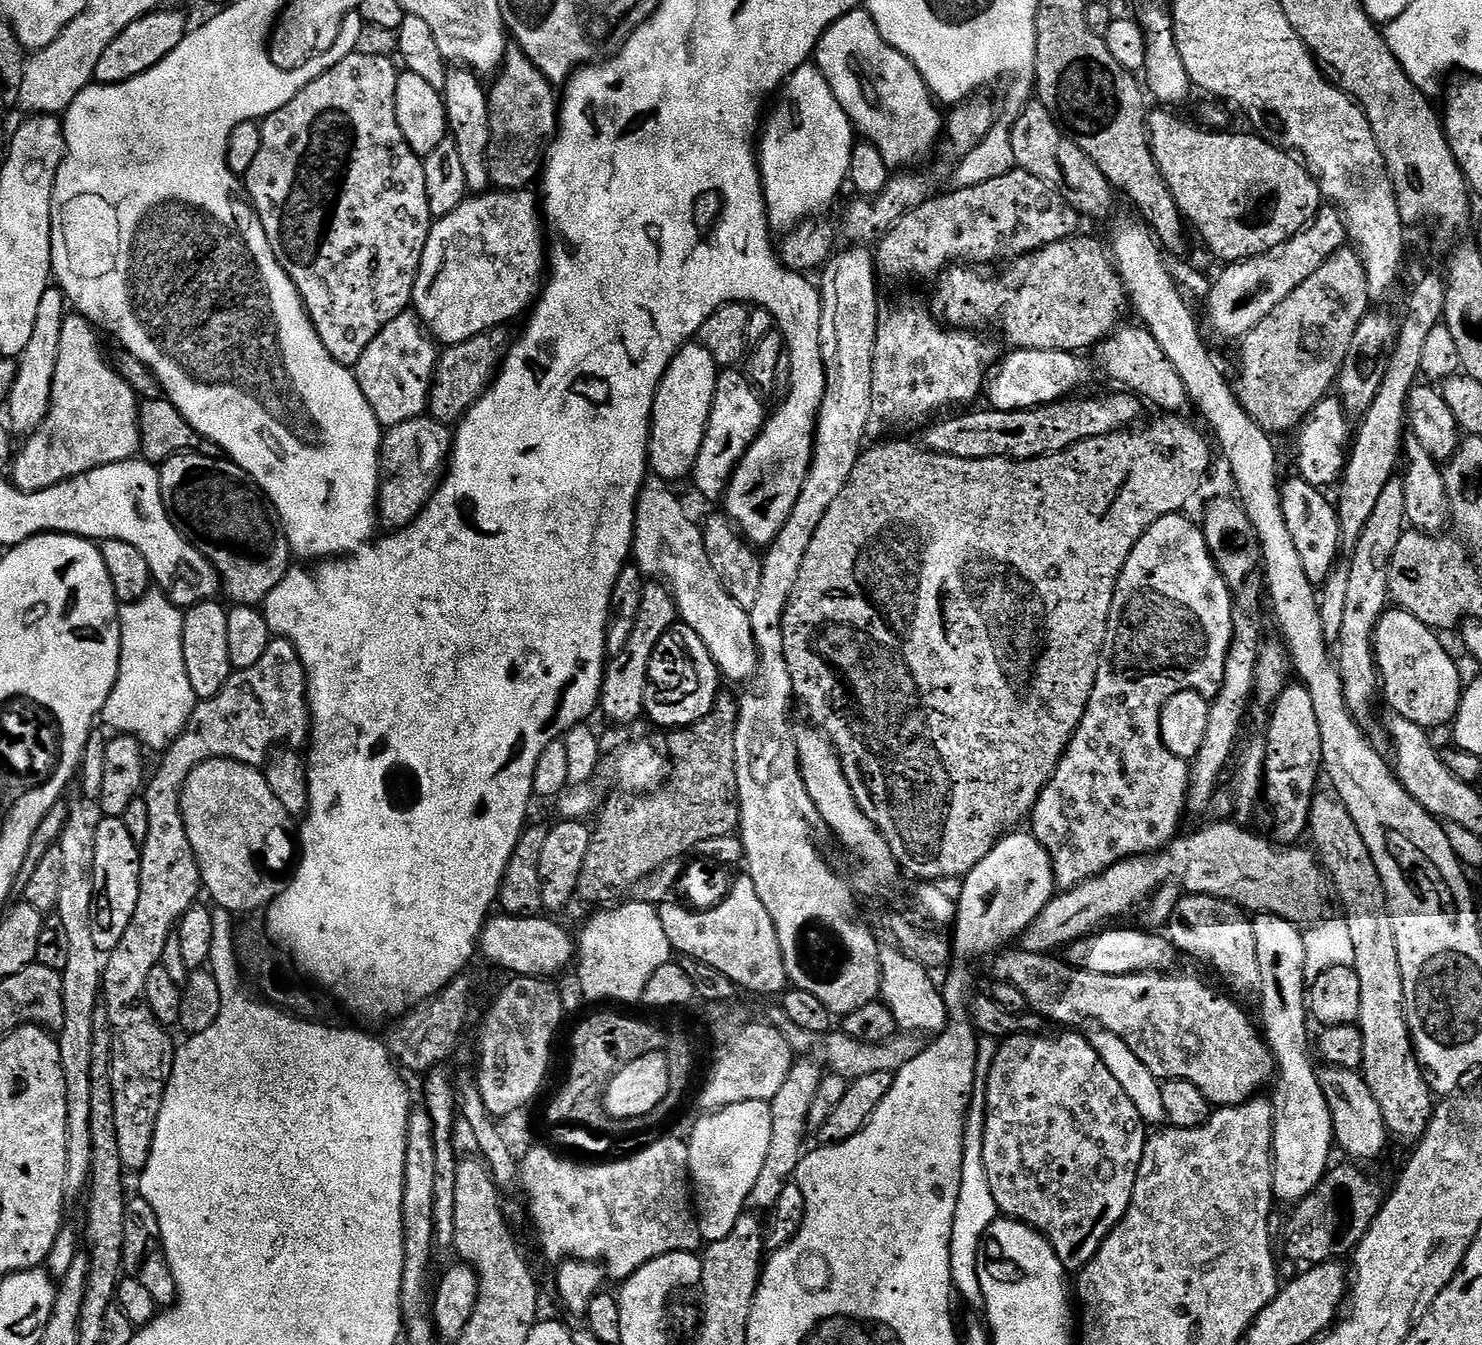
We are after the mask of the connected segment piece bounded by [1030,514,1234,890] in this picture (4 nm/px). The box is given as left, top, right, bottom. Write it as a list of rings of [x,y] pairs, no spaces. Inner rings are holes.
[[[1177,514],[1154,522],[1154,526],[1150,526],[1150,530],[1146,530],[1146,534],[1142,534],[1142,538],[1134,546],[1134,550],[1116,583],[1116,593],[1106,630],[1106,642],[1100,651],[1098,678],[1094,682],[1094,690],[1090,694],[1090,702],[1086,706],[1086,714],[1082,718],[1078,730],[1072,736],[1068,748],[1064,751],[1064,756],[1058,762],[1050,782],[1044,787],[1038,802],[1032,807],[1030,832],[1031,835],[1035,836],[1036,841],[1044,847],[1050,858],[1057,889],[1067,890],[1076,884],[1081,884],[1083,880],[1089,880],[1091,876],[1098,876],[1105,872],[1119,860],[1128,860],[1131,856],[1155,854],[1167,848],[1173,840],[1177,839],[1178,833],[1181,831],[1181,829],[1179,830],[1180,819],[1186,816],[1188,807],[1188,770],[1190,764],[1189,761],[1178,758],[1174,754],[1170,754],[1170,750],[1166,750],[1160,733],[1160,711],[1162,706],[1166,706],[1166,702],[1179,692],[1201,692],[1209,698],[1218,694],[1226,674],[1226,654],[1230,650],[1230,642],[1232,641],[1232,606],[1234,603],[1233,589],[1228,587],[1228,583],[1224,581],[1224,575],[1216,569],[1203,531],[1197,525],[1195,528],[1186,517],[1187,515]]]

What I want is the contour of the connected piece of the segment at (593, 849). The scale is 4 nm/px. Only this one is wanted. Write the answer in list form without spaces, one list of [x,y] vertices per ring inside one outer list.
[[[721,694],[716,698],[716,705],[712,707],[710,710],[710,714],[706,714],[706,718],[702,718],[697,722],[697,724],[690,724],[687,728],[678,728],[667,733],[668,736],[668,752],[666,748],[666,756],[670,761],[670,779],[663,786],[656,789],[655,792],[650,792],[647,794],[637,794],[634,792],[630,792],[627,790],[616,790],[616,793],[613,794],[612,797],[609,798],[608,801],[603,801],[602,807],[599,809],[598,815],[595,817],[596,824],[594,823],[594,827],[592,828],[592,837],[590,838],[590,846],[586,850],[586,858],[582,862],[582,872],[580,874],[580,884],[578,887],[578,896],[579,899],[584,900],[608,900],[612,896],[612,892],[616,892],[619,888],[624,888],[624,890],[630,890],[637,882],[639,882],[642,878],[646,878],[646,874],[650,874],[654,870],[658,870],[658,866],[662,866],[666,862],[670,862],[671,860],[679,860],[681,858],[687,857],[687,852],[691,853],[698,846],[698,842],[706,842],[706,838],[718,838],[719,836],[730,836],[733,835],[739,829],[740,826],[740,806],[739,803],[734,799],[736,794],[736,767],[734,766],[734,730],[736,729],[736,705],[738,703],[737,697],[734,695],[727,696],[727,694]]]

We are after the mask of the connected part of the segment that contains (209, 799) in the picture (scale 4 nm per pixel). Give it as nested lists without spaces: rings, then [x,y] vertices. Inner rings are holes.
[[[237,760],[202,762],[184,779],[184,787],[180,789],[180,813],[186,826],[186,838],[190,838],[190,846],[200,867],[203,891],[212,895],[211,903],[215,907],[225,908],[234,914],[252,912],[255,908],[265,909],[280,895],[290,879],[289,869],[293,867],[298,852],[295,847],[264,852],[264,847],[274,847],[280,840],[276,832],[290,827],[294,820],[270,790],[259,767]]]

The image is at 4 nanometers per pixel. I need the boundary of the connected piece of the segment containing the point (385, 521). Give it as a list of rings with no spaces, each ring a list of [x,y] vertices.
[[[415,416],[387,429],[380,442],[380,498],[378,524],[389,533],[410,526],[440,487],[452,451],[454,436],[449,425],[439,424],[431,416]]]

